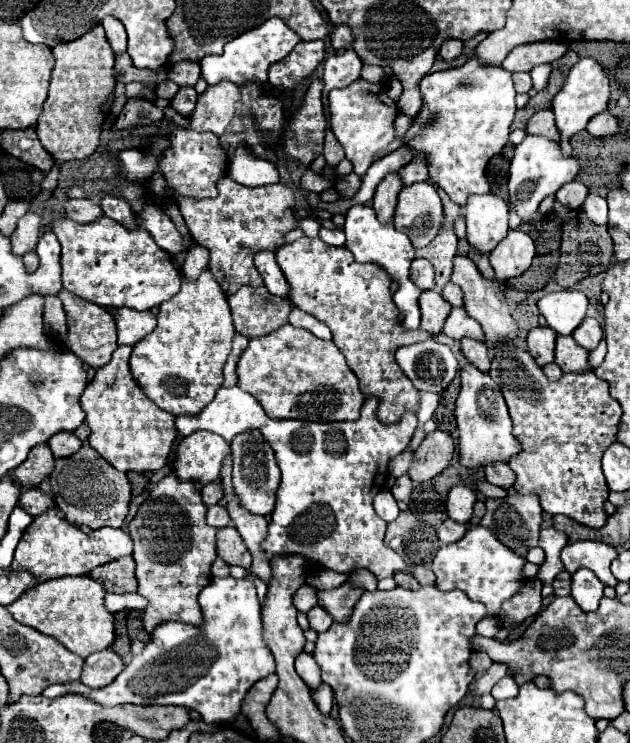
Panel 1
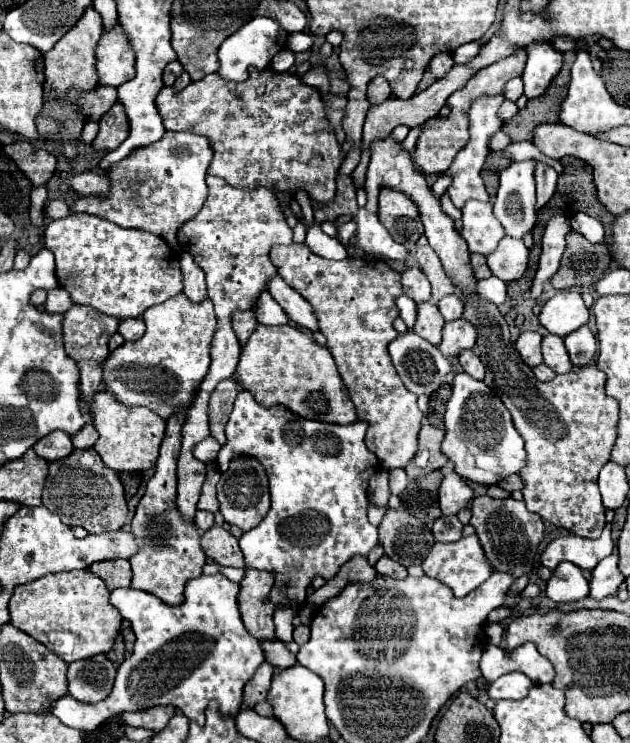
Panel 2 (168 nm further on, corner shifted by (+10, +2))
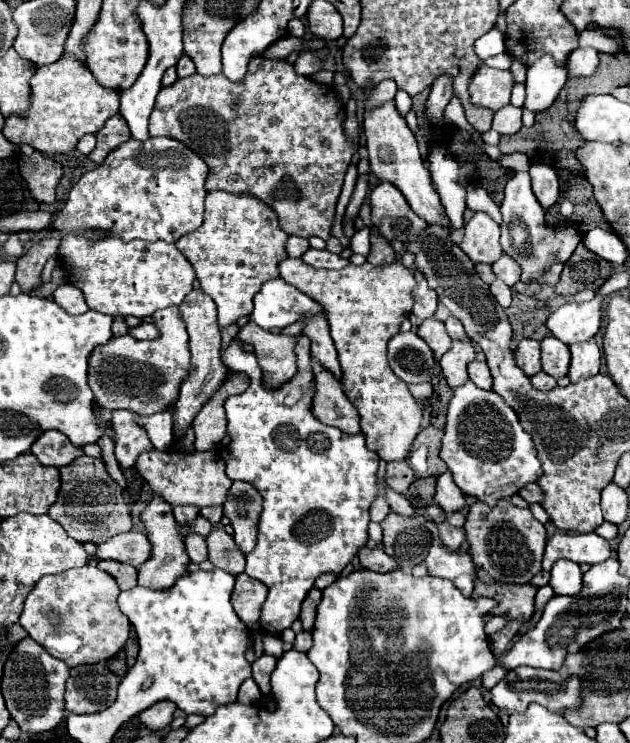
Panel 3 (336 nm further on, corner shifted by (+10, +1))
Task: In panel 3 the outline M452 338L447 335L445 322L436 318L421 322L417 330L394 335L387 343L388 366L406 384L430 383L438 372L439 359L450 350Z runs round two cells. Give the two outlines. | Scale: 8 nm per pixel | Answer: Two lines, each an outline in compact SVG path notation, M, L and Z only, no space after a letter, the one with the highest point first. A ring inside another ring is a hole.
M436 318L426 319L419 324L416 332L418 337L426 341L436 362L450 350L453 339L447 335L445 322Z
M415 330L394 335L387 343L388 366L406 384L430 383L439 362Z

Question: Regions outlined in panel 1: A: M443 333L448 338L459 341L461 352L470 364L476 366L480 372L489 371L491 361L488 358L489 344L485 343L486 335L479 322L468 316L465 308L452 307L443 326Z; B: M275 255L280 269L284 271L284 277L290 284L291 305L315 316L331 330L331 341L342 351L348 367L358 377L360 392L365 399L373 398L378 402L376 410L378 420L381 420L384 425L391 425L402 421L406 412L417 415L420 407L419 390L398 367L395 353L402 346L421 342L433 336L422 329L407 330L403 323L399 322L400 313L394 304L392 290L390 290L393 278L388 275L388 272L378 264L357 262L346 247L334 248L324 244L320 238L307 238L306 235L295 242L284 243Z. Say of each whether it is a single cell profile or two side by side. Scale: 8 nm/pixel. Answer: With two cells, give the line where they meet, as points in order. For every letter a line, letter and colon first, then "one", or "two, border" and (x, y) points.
A: two, border (459, 341), (462, 338), (472, 338), (484, 343)
B: one

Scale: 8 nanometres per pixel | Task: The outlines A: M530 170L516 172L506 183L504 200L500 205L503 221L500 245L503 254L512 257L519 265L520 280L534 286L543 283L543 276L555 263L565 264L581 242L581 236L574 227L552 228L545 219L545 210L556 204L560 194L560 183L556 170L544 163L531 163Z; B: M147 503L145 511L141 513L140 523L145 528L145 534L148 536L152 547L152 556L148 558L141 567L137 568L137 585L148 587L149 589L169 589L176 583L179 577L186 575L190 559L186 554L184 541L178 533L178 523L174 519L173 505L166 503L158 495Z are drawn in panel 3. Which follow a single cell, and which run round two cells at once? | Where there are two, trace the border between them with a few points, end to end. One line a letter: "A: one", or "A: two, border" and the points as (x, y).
A: two, border (529, 171), (531, 190), (536, 200), (545, 209)
B: one

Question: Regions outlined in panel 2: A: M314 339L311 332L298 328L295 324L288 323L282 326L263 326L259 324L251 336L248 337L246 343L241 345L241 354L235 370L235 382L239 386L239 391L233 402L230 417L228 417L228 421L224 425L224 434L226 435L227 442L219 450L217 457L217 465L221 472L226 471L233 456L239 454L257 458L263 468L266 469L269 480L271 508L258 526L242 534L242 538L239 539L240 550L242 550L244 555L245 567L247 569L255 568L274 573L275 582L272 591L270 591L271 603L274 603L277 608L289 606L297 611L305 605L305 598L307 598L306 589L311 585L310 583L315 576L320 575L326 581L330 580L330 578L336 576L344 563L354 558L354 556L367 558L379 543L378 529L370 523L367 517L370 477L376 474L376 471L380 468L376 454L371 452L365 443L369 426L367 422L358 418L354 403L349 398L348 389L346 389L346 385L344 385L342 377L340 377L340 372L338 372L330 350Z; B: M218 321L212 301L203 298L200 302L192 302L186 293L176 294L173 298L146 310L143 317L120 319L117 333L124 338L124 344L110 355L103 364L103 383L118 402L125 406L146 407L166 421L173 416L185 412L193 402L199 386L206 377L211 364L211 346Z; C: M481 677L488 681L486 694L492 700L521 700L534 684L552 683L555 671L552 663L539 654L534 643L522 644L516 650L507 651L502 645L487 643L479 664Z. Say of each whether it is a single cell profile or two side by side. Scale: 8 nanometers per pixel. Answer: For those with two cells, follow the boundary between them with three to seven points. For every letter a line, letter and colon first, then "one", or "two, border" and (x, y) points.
A: two, border (239, 389), (245, 389), (260, 405), (283, 405), (307, 419), (342, 424), (359, 419)
B: two, border (143, 317), (144, 331), (142, 335), (125, 341)
C: two, border (488, 683), (502, 674), (514, 670), (521, 671), (535, 683)

